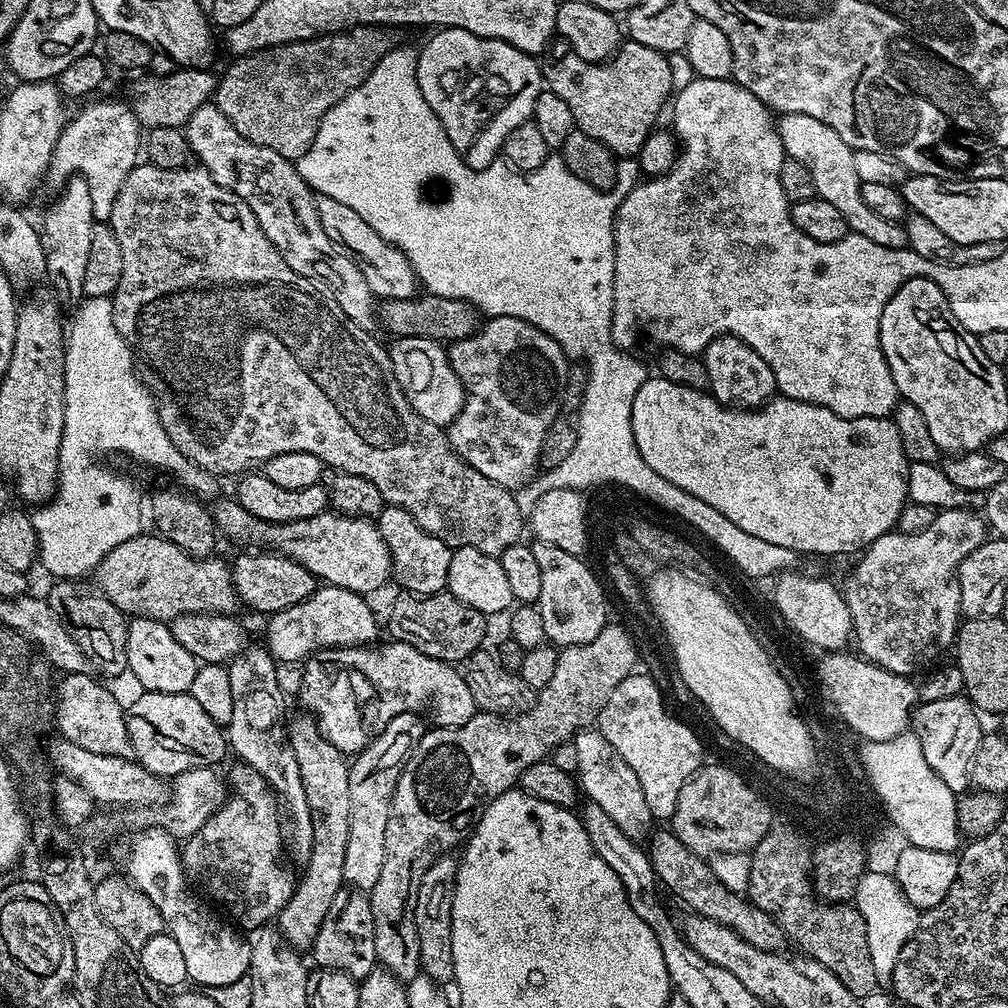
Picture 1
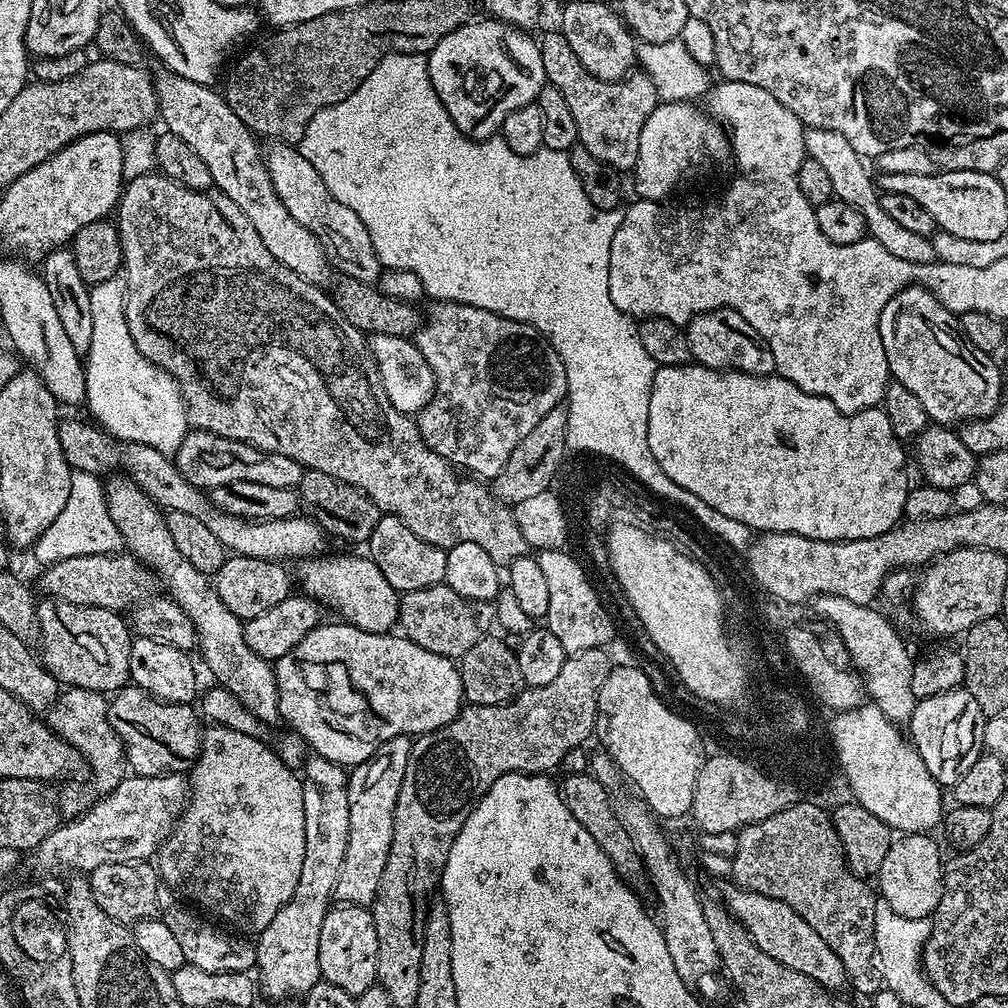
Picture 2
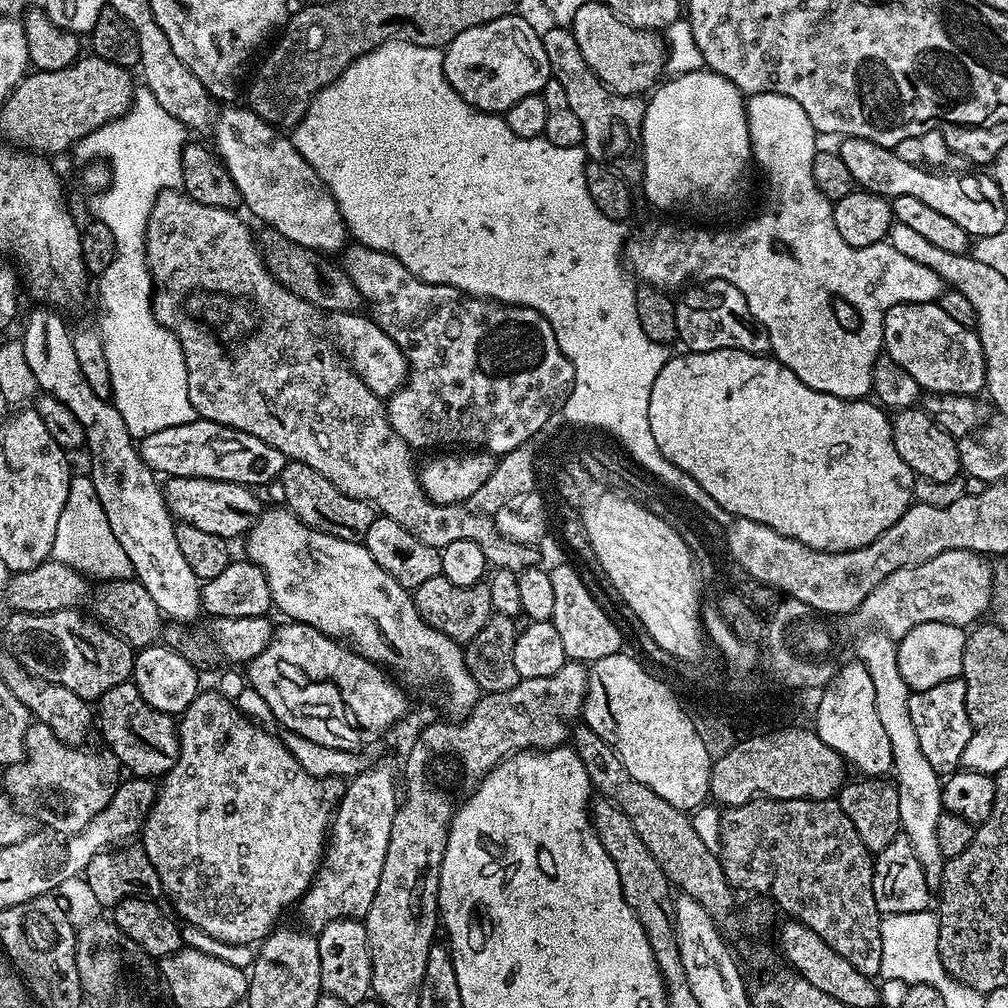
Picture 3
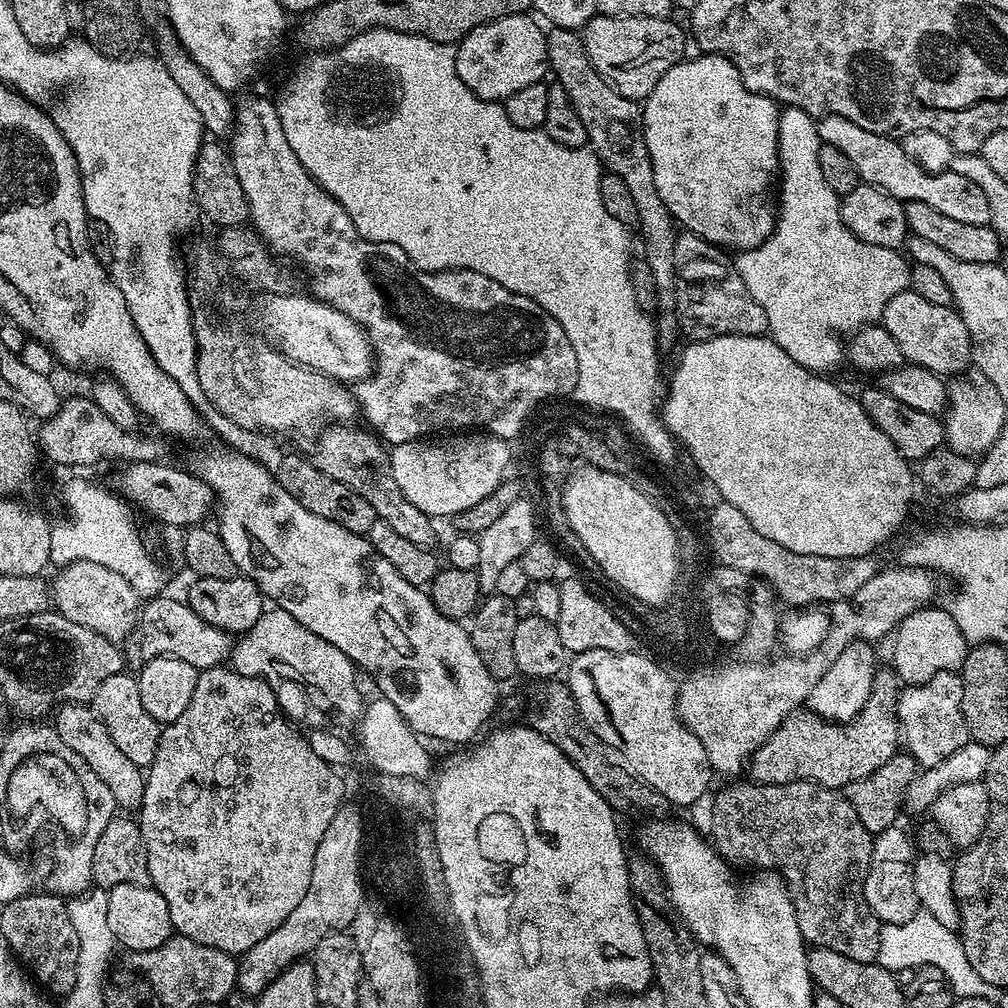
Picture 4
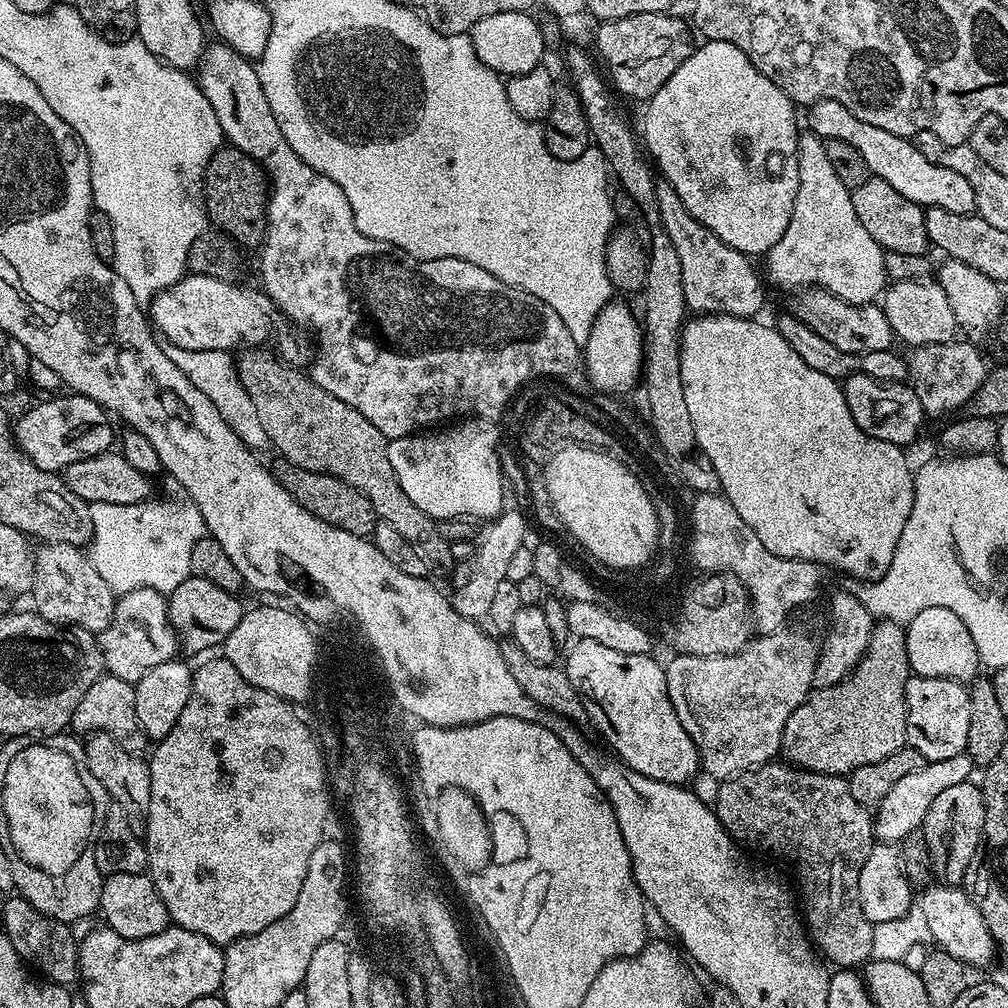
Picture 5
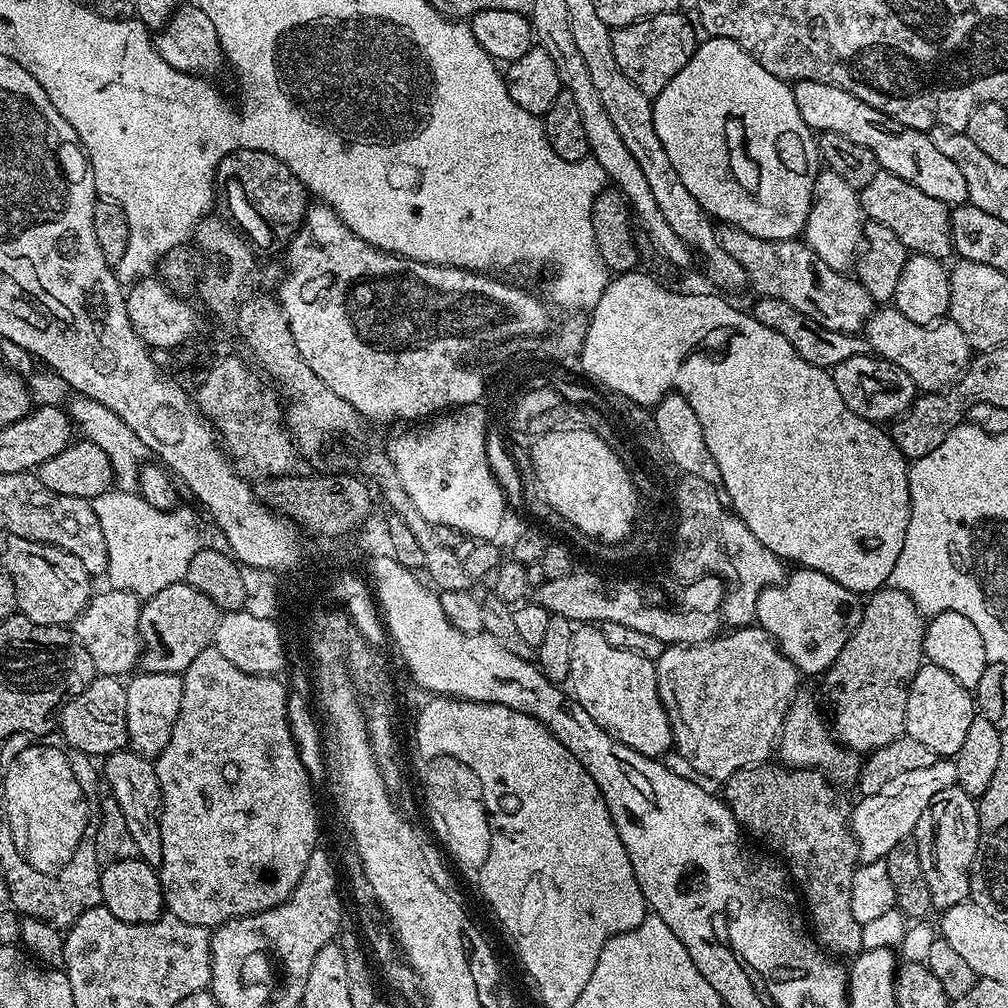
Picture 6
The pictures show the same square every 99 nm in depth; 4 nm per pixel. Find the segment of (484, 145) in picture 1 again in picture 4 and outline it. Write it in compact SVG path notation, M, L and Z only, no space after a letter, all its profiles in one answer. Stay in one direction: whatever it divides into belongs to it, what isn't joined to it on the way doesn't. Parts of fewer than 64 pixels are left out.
M521 14L518 16L503 16L497 20L491 20L482 26L478 26L474 30L470 30L468 33L466 33L464 39L455 45L458 78L462 78L464 85L467 86L474 95L480 96L483 100L502 102L510 94L514 94L518 90L523 90L525 86L534 86L535 84L539 84L545 79L544 75L546 77L549 75L550 69L548 67L548 55L546 54L546 32L543 27L540 29L530 17L531 15Z

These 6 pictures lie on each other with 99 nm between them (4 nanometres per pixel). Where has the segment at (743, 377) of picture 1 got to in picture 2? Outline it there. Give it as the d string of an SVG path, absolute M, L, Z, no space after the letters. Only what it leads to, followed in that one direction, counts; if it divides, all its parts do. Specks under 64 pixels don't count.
M715 308L709 312L697 312L695 318L686 326L686 335L692 351L692 360L697 364L755 376L770 376L776 372L774 354L770 354L768 343L756 333L750 326L750 322L746 322L746 318L742 318L742 314L738 314L733 308Z

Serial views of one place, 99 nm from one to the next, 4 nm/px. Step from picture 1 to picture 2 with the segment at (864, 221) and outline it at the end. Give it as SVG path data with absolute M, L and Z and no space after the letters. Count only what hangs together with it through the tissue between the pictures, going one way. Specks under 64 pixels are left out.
M808 128L804 133L804 150L814 162L820 163L826 169L833 197L846 202L846 206L854 206L854 210L858 210L858 214L862 214L868 227L868 236L871 239L877 240L888 253L902 258L905 262L925 264L936 260L929 237L914 234L910 230L898 226L898 221L890 218L886 215L886 210L880 208L881 193L878 191L878 184L874 176L868 173L868 168L864 165L867 164L865 157L858 155L854 146L850 146L850 142L846 142L846 138L842 138L842 134L825 128Z

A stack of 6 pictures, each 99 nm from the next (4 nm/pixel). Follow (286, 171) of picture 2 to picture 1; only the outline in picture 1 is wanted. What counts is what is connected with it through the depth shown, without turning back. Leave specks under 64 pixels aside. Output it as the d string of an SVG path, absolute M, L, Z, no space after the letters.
M328 196L319 197L316 209L322 230L326 230L330 242L334 242L354 262L354 266L362 270L362 278L366 278L366 286L370 286L373 296L386 301L410 300L417 295L418 281L412 263L408 261L406 254L402 254L402 250L386 242L386 238L382 238L382 234L374 230L374 226L367 224L356 211L350 210L350 206L342 206L342 202L334 202Z

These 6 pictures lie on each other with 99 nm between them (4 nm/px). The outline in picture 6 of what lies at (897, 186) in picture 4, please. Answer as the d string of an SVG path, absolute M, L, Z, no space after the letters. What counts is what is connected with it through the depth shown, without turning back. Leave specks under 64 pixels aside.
M797 80L792 93L798 102L798 114L802 114L802 122L806 122L813 133L842 134L842 138L850 138L850 142L866 146L883 171L898 174L898 178L918 186L922 194L930 194L930 198L938 198L949 206L967 201L966 178L962 178L962 170L958 170L950 158L945 158L938 151L928 132L920 132L882 114L882 110L874 110L874 106L866 106L866 102L833 84Z

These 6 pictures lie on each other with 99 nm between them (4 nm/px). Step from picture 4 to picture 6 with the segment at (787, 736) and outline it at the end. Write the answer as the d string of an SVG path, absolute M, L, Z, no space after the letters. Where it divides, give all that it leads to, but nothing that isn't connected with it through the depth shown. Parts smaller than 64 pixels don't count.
M891 586L879 588L863 601L860 610L860 621L854 630L854 634L850 638L850 642L846 642L846 646L842 646L842 654L838 654L838 658L828 667L828 671L823 673L822 676L822 681L824 680L824 692L828 695L829 702L832 703L832 720L830 716L830 728L837 741L843 744L844 747L852 749L853 752L867 754L873 752L876 748L886 746L886 742L894 742L894 738L905 735L904 719L906 718L906 698L908 697L908 691L910 690L910 682L914 678L914 674L919 670L920 665L925 663L926 660L924 652L925 625L925 617L914 606L914 602L902 590L898 590L897 588Z

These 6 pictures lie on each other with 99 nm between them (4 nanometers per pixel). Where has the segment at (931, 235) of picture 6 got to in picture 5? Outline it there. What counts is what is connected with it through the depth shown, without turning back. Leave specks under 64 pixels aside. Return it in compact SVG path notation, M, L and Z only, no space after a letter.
M869 175L862 186L851 189L854 202L854 214L858 214L858 222L862 222L870 238L878 242L885 253L922 255L929 251L930 243L926 234L926 218L921 205L910 202L890 186L890 182L882 182L882 178Z

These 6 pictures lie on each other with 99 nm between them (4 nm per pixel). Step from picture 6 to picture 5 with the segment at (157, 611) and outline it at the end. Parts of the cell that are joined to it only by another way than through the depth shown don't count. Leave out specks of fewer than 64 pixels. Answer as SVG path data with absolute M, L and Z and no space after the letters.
M190 575L184 579L167 597L168 617L172 629L176 631L178 644L188 652L204 652L207 648L219 649L224 640L238 626L244 617L245 605L240 605L241 597L234 592L222 590L222 586L214 586L214 582L206 582L206 578Z

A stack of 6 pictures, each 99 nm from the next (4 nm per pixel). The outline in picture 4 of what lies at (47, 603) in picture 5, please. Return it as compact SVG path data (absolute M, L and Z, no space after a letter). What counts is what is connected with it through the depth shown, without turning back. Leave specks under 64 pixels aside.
M75 560L72 564L63 565L60 572L50 584L50 600L55 611L70 618L70 622L78 622L78 626L86 626L86 630L94 630L108 640L127 641L128 636L136 629L140 618L142 597L122 578L122 574L114 574L114 570L106 570L106 566L98 566L98 562Z

